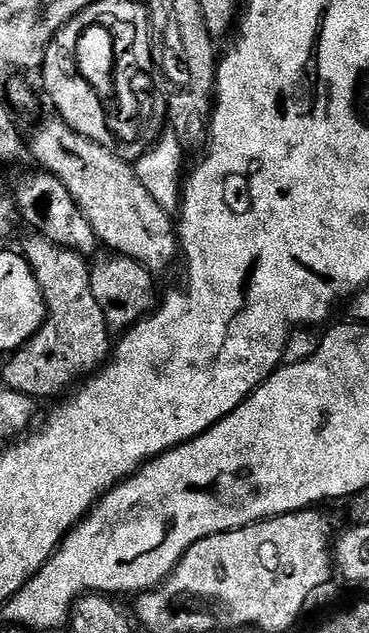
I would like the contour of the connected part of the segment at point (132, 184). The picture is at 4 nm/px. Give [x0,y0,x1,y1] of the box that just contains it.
[31,116,179,276]

